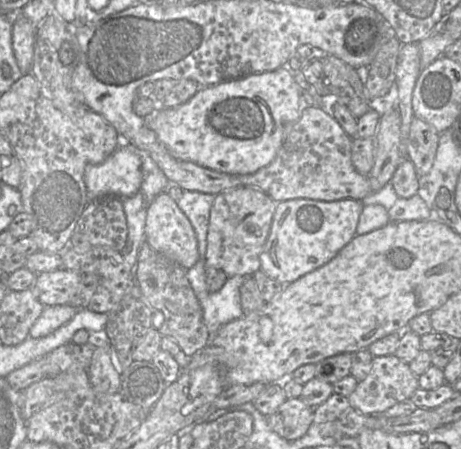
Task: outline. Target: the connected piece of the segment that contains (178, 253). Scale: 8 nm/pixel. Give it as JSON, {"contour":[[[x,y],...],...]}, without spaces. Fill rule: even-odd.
{"contour":[[[163,192],[155,197],[147,209],[145,240],[158,253],[189,269],[199,260],[198,241],[192,224],[177,203]]]}

